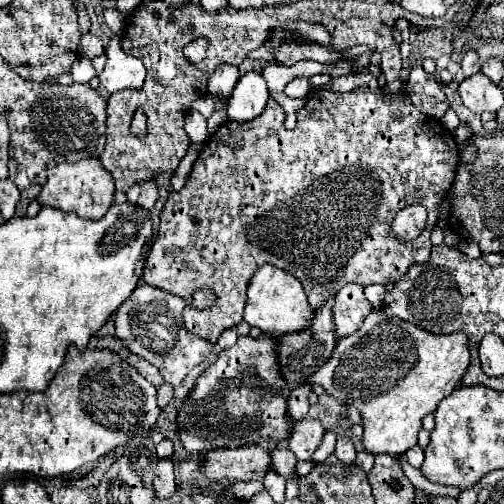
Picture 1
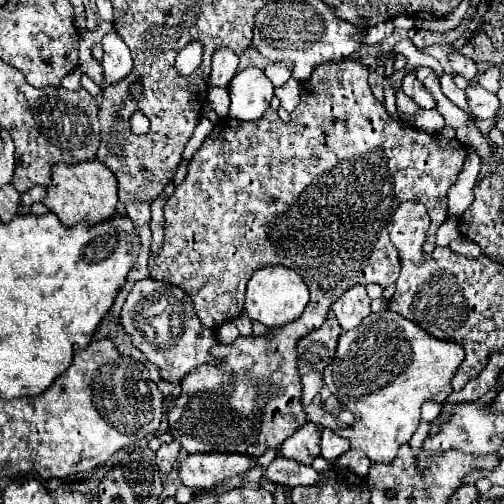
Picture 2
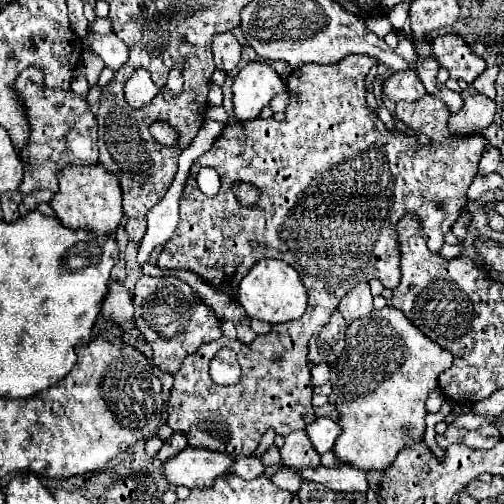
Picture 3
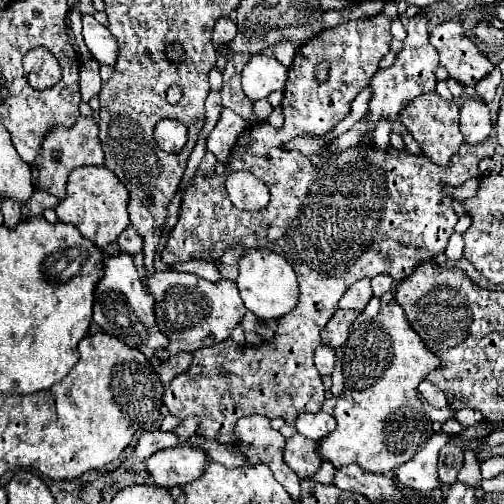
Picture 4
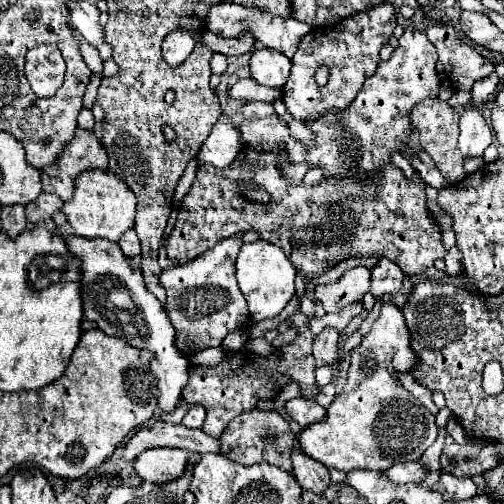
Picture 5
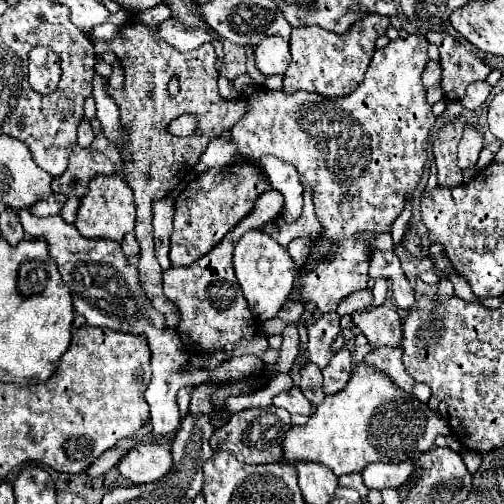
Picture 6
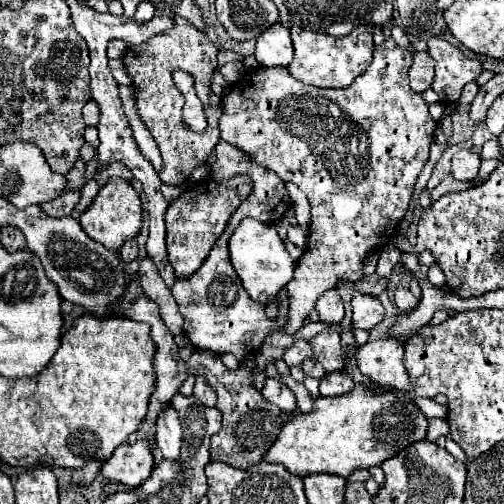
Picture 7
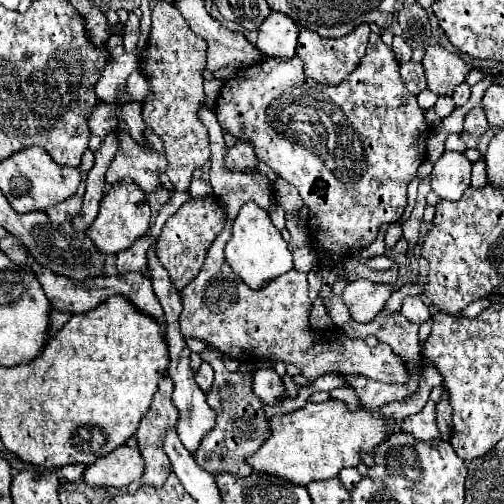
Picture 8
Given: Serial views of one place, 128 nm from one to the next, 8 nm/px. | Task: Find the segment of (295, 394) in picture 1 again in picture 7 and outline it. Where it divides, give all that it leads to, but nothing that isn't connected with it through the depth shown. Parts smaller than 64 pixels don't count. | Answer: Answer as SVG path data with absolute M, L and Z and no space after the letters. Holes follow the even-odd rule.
M326 292L316 304L316 312L320 316L320 322L340 324L344 318L344 304L342 304L338 292ZM324 330L310 340L312 357L324 366L326 372L344 370L340 341L340 334L336 330Z

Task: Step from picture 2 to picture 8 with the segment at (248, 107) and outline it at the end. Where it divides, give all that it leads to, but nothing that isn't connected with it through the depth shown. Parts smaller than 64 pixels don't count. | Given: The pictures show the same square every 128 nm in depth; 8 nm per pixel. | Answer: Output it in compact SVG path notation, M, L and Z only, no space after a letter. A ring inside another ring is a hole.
M272 12L258 30L256 48L266 58L292 58L296 52L298 26L284 14Z

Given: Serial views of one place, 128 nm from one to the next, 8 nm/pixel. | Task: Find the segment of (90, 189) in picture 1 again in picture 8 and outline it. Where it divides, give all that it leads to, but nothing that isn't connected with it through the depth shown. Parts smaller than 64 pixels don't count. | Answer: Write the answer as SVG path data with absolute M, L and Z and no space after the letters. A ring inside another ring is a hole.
M120 180L112 184L112 188L104 194L98 216L88 226L86 234L104 254L118 254L122 250L128 250L138 238L142 238L148 230L148 224L150 224L150 206L146 202L146 194L136 184L132 184L132 180Z

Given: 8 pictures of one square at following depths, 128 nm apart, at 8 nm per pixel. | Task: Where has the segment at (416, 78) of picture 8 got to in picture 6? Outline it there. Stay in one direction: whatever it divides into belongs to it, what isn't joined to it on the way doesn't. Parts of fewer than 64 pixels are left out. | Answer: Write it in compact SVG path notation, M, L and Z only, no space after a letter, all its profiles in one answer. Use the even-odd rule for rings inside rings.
M430 60L430 62L426 64L426 68L424 68L424 76L422 76L424 86L426 86L426 88L430 88L430 86L438 84L438 82L440 82L440 72L442 72L440 64L438 64L438 62L434 62L434 60Z

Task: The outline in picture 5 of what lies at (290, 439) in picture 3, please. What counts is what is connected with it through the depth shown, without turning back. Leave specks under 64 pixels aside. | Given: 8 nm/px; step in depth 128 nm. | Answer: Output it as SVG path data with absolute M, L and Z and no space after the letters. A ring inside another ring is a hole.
M294 444L294 452L290 456L292 466L294 466L294 476L298 480L298 484L304 490L310 492L324 492L324 488L328 488L330 484L330 476L328 476L328 468L316 460L312 460L310 456L306 456L304 452L300 452L300 444Z

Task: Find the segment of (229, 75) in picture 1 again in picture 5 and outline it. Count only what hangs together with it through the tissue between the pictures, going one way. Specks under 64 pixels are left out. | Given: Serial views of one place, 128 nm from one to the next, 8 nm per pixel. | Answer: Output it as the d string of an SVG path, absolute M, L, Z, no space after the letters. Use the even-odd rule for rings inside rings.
M224 2L224 4L216 4L216 8L212 8L212 12L208 12L208 30L222 36L222 38L234 38L240 32L252 30L254 36L258 36L260 46L274 48L274 50L282 52L286 58L292 58L302 36L306 36L310 32L310 24L304 24L296 18L274 18L272 14L262 12L258 8L252 8L252 6Z

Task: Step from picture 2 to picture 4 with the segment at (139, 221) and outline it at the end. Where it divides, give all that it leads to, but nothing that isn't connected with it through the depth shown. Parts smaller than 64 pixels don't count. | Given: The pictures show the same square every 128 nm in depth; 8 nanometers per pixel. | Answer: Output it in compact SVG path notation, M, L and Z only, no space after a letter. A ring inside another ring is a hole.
M132 224L118 236L118 244L120 244L122 252L132 254L132 256L142 252L142 238L140 238L140 234L136 232L136 228Z

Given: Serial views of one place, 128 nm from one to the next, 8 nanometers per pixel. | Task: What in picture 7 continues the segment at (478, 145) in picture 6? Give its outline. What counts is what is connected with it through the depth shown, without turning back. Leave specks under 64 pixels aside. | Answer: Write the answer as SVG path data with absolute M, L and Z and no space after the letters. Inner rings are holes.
M462 148L458 150L458 154L452 158L452 176L456 180L462 180L462 182L468 182L468 180L474 180L476 174L478 174L478 168L480 168L480 156L474 154L472 150L468 148Z

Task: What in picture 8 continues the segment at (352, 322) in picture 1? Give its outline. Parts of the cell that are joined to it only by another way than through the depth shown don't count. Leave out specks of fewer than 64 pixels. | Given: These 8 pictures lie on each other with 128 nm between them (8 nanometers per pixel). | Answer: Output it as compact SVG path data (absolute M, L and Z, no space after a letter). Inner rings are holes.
M372 34L370 42L368 42L368 50L366 56L360 64L360 68L356 72L352 72L352 76L348 76L348 80L344 80L344 84L336 84L336 86L328 86L328 84L316 84L316 80L310 80L308 76L304 76L304 68L300 64L300 58L276 58L276 60L260 60L244 70L240 70L232 80L226 80L222 84L220 96L218 96L218 108L216 108L216 118L222 126L224 132L230 132L234 138L238 140L248 140L254 146L256 156L268 164L280 178L284 178L286 182L290 182L292 186L296 186L296 190L300 192L304 204L308 206L309 218L307 222L308 230L311 237L311 245L320 261L328 261L328 254L342 254L345 258L350 253L352 246L370 246L374 242L374 238L378 236L380 228L384 224L394 224L400 220L400 216L404 214L406 208L406 190L408 184L414 180L420 164L426 160L426 136L430 136L430 128L424 120L424 110L418 106L416 96L410 94L404 86L404 80L398 72L398 60L394 56L394 50L390 46L386 46L380 40L380 34Z

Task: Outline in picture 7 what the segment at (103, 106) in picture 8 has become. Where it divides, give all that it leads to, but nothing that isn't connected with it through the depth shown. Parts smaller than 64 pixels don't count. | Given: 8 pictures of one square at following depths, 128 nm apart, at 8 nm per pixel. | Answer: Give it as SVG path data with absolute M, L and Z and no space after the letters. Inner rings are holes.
M90 100L86 106L84 106L84 122L86 122L86 126L96 126L96 122L98 122L98 118L100 118L100 108L98 108L98 104L94 102L94 100Z

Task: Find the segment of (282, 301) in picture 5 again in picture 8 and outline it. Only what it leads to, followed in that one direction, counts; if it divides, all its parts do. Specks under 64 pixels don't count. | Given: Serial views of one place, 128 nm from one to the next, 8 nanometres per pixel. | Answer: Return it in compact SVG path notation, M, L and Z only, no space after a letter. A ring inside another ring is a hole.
M252 202L244 204L238 218L234 220L234 234L228 240L224 252L226 252L226 262L246 282L246 286L250 290L260 290L274 278L278 278L294 268L292 254L290 254L284 238L280 236L280 230L272 224L270 216Z

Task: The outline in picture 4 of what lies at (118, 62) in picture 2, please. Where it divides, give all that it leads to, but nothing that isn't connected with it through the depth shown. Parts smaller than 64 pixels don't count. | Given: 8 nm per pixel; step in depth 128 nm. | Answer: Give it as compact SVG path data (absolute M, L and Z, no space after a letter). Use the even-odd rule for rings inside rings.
M84 14L82 16L82 26L84 26L84 42L88 46L88 50L92 52L92 56L100 62L100 64L116 64L118 58L118 44L116 38L110 34L110 30L102 24L98 24L94 20L94 16Z

